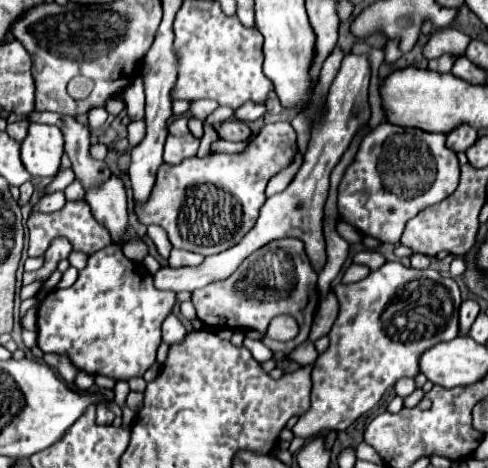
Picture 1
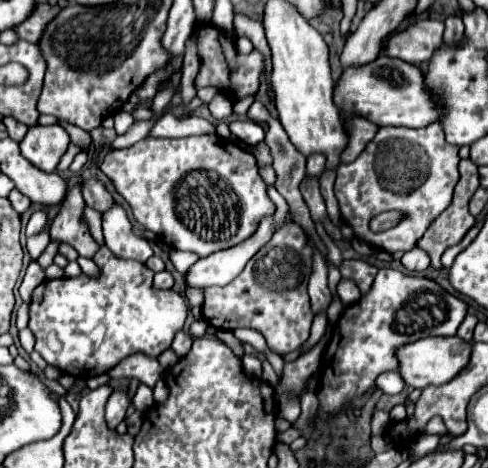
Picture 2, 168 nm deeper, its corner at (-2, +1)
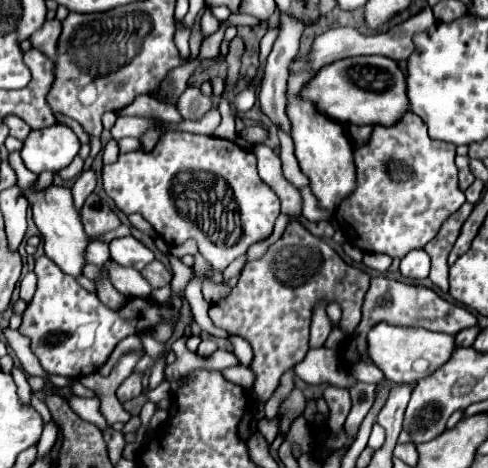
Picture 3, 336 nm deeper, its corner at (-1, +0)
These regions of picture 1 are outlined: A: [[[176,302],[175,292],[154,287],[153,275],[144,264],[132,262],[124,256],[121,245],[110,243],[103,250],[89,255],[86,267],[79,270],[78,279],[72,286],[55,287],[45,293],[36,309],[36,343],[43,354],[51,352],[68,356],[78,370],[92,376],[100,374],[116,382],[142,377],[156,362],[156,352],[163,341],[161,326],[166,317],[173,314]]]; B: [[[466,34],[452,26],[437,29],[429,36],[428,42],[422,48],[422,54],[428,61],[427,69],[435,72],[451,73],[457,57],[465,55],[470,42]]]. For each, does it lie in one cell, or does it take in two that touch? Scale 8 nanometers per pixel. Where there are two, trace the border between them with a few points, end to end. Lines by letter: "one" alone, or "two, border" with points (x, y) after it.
A: one
B: two, border (456, 57), (452, 53), (444, 53), (429, 60)

